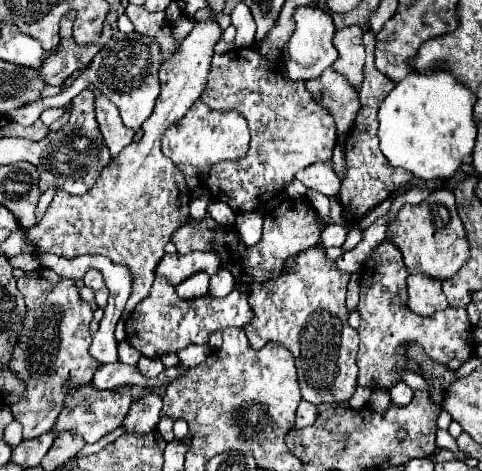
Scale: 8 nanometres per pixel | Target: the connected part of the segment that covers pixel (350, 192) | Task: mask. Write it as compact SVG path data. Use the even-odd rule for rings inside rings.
M371 30L365 32L363 46L367 50L367 60L365 60L365 82L363 82L361 92L359 92L361 110L359 110L355 126L351 130L351 138L345 144L345 154L347 154L349 170L347 170L347 178L341 182L341 194L339 194L341 196L343 214L345 214L345 218L351 224L357 224L369 210L373 210L377 204L381 204L383 200L387 200L391 196L391 192L395 188L399 188L399 184L405 184L405 182L411 180L411 172L407 172L403 168L389 166L387 158L379 150L377 112L379 112L379 106L381 106L383 98L395 88L395 84L385 74L381 74L375 68L375 34Z

